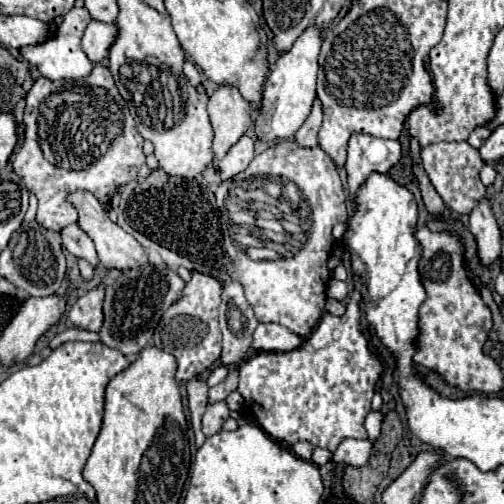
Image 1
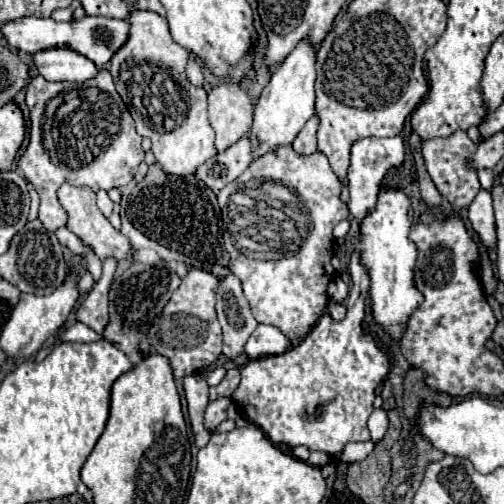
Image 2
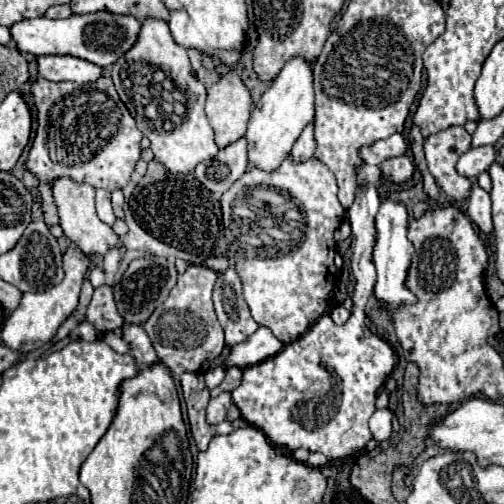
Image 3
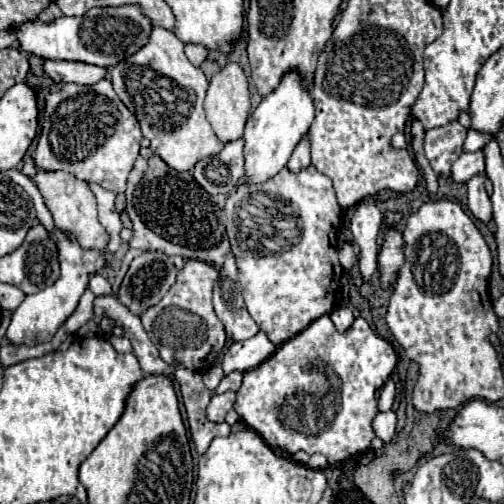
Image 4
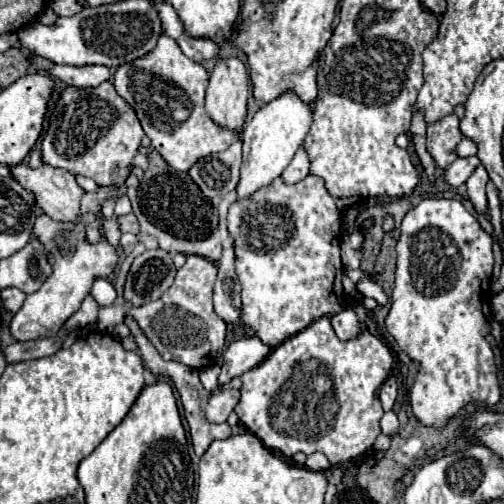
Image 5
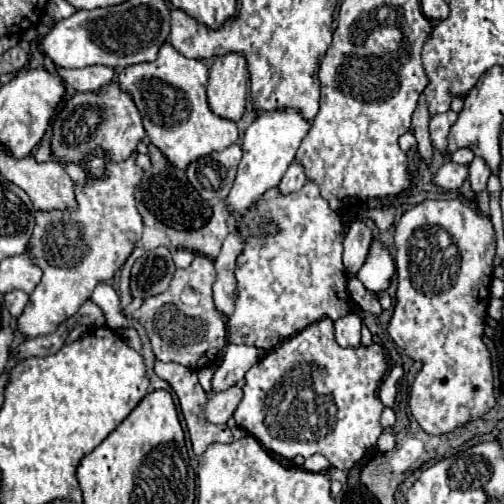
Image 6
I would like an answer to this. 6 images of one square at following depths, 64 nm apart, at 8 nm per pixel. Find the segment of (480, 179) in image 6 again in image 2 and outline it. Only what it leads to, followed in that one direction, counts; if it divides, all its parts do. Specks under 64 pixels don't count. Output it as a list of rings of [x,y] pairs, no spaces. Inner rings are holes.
[[[480,190],[472,204],[468,206],[468,218],[472,228],[478,232],[482,244],[490,250],[496,246],[496,226],[494,226],[494,212],[492,212],[492,198],[488,190]]]

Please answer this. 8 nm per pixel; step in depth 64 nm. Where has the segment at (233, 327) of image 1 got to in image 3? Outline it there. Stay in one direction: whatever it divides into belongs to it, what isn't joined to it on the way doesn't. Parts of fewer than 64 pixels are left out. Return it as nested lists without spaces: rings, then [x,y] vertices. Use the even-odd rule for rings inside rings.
[[[234,264],[218,274],[214,286],[214,308],[218,314],[218,322],[224,328],[228,346],[244,342],[258,330],[258,324],[250,316],[250,310],[242,298],[242,284]]]

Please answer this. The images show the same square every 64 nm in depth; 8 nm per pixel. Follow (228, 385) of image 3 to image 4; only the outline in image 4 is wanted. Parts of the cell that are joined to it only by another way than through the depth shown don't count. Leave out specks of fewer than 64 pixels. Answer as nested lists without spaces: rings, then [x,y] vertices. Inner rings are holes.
[[[232,372],[232,374],[228,374],[220,384],[218,384],[218,388],[214,390],[216,394],[222,394],[222,392],[226,392],[226,390],[238,390],[242,384],[242,374],[240,372]]]

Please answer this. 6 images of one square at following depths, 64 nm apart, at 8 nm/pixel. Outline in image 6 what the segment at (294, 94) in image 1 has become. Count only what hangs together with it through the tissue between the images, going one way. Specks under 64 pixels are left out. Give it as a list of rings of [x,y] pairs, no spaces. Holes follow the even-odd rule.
[[[292,108],[260,114],[248,126],[248,130],[244,132],[244,138],[242,138],[244,156],[238,164],[234,186],[228,194],[228,198],[224,200],[228,214],[232,218],[236,214],[244,214],[252,206],[256,206],[256,200],[260,200],[260,196],[264,196],[264,192],[268,192],[268,188],[276,188],[280,184],[288,164],[292,164],[296,150],[298,150],[300,142],[304,140],[304,136],[308,134],[308,130],[310,130],[310,124],[300,116],[298,110],[292,110]]]

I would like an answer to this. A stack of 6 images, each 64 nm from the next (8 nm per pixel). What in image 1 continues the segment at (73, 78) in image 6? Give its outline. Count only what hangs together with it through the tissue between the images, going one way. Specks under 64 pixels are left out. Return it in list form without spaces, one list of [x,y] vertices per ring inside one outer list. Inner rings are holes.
[[[74,8],[64,16],[64,22],[58,26],[58,32],[46,40],[44,44],[38,46],[26,46],[22,48],[22,56],[40,70],[40,74],[48,80],[58,80],[58,78],[66,78],[66,80],[80,80],[84,76],[88,76],[88,72],[92,72],[94,64],[88,60],[88,56],[82,52],[80,48],[80,36],[86,28],[86,24],[90,22],[90,14],[86,8]]]

